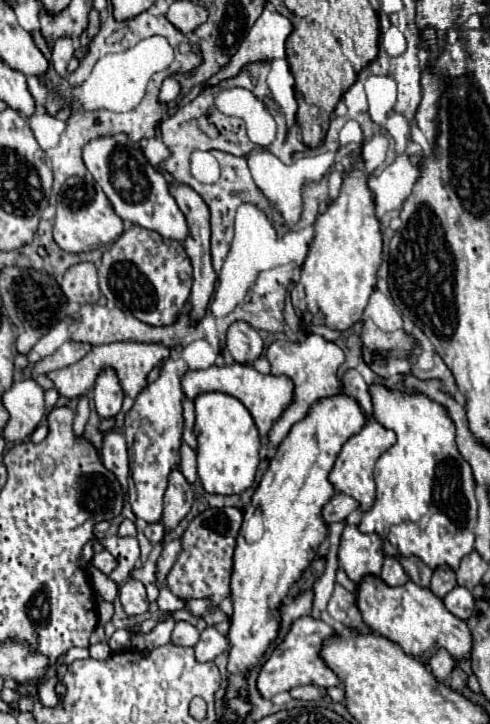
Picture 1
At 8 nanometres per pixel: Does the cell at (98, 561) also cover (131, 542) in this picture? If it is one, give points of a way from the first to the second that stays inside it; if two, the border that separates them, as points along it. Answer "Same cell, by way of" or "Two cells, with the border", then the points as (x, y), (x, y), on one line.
Two cells, with the border (105, 549), (108, 549), (109, 553), (112, 553), (113, 557), (116, 557), (118, 561), (117, 568), (114, 571), (112, 571), (109, 576)

